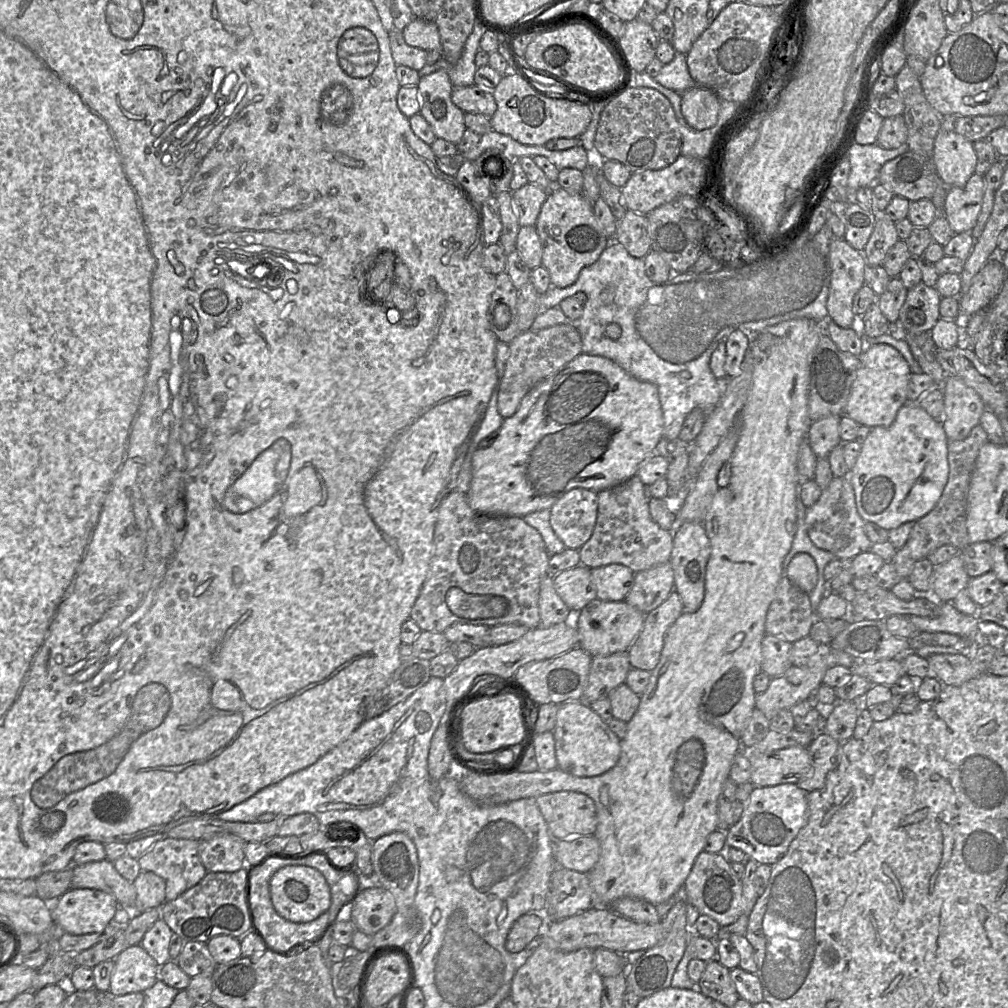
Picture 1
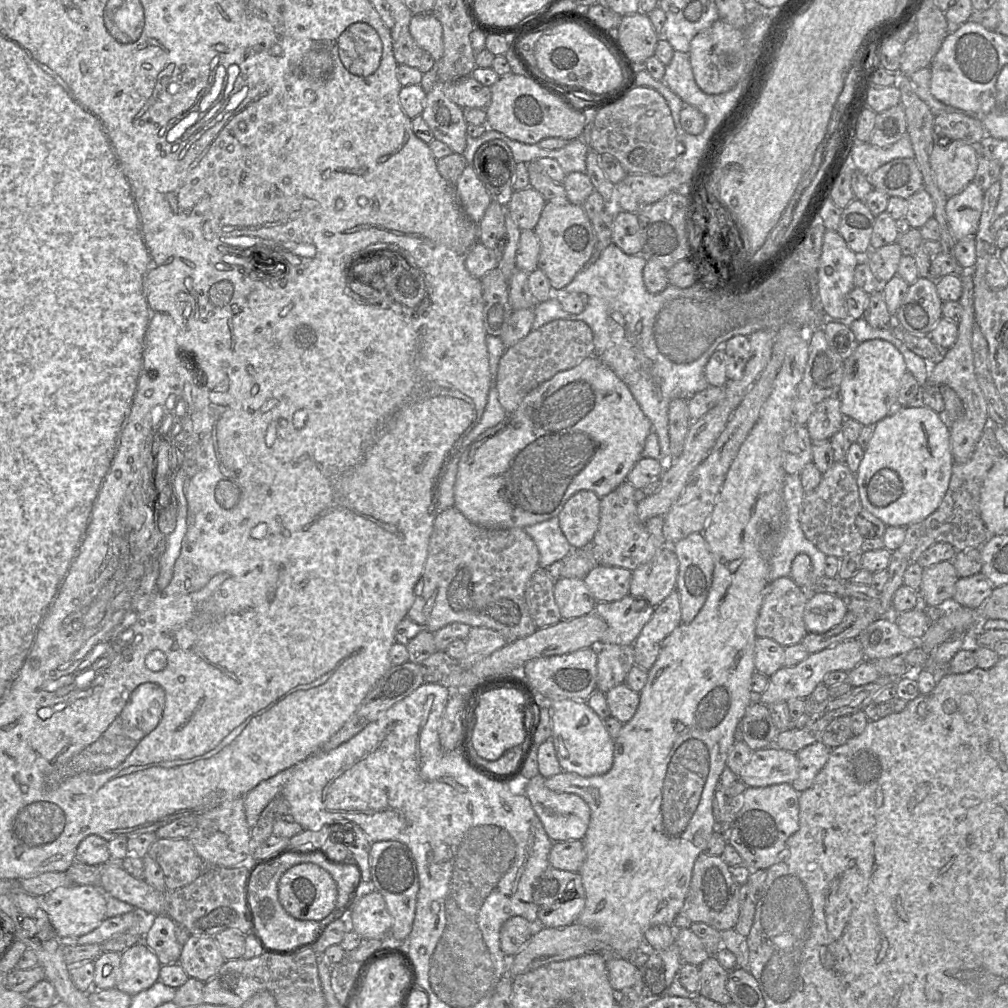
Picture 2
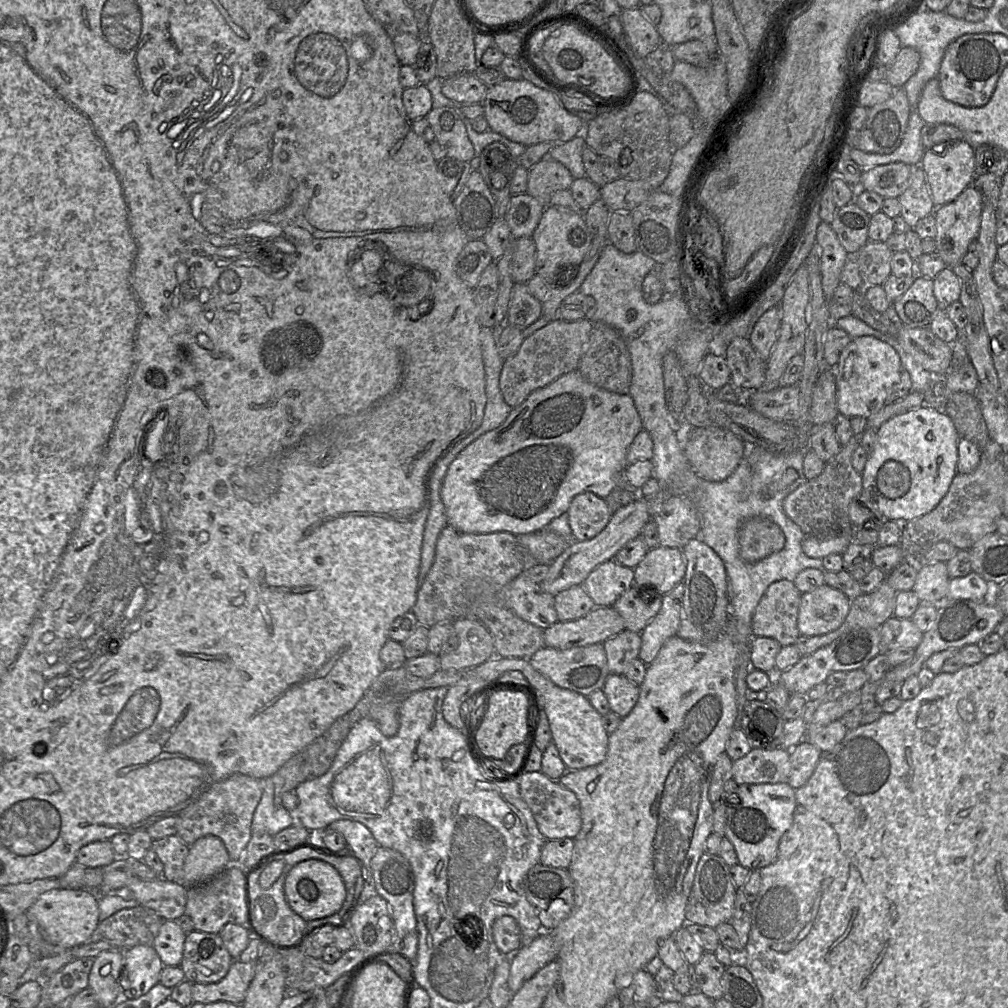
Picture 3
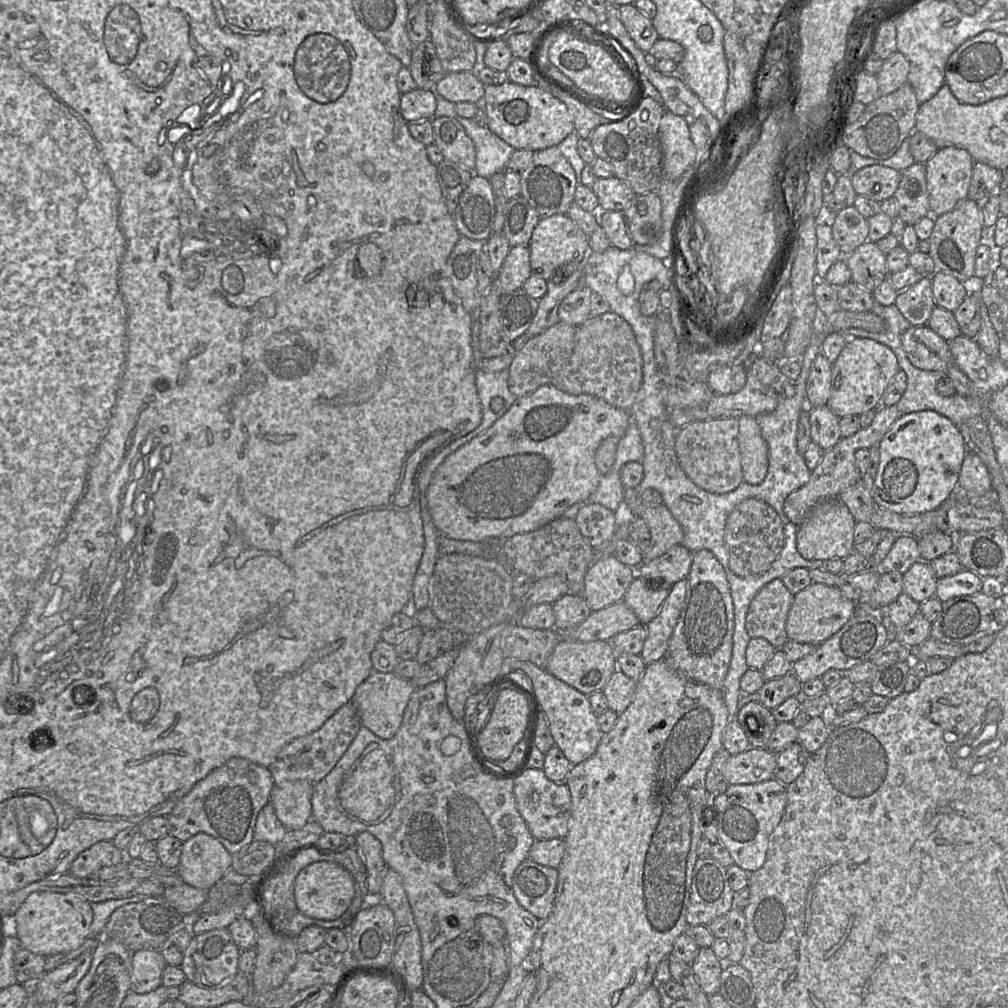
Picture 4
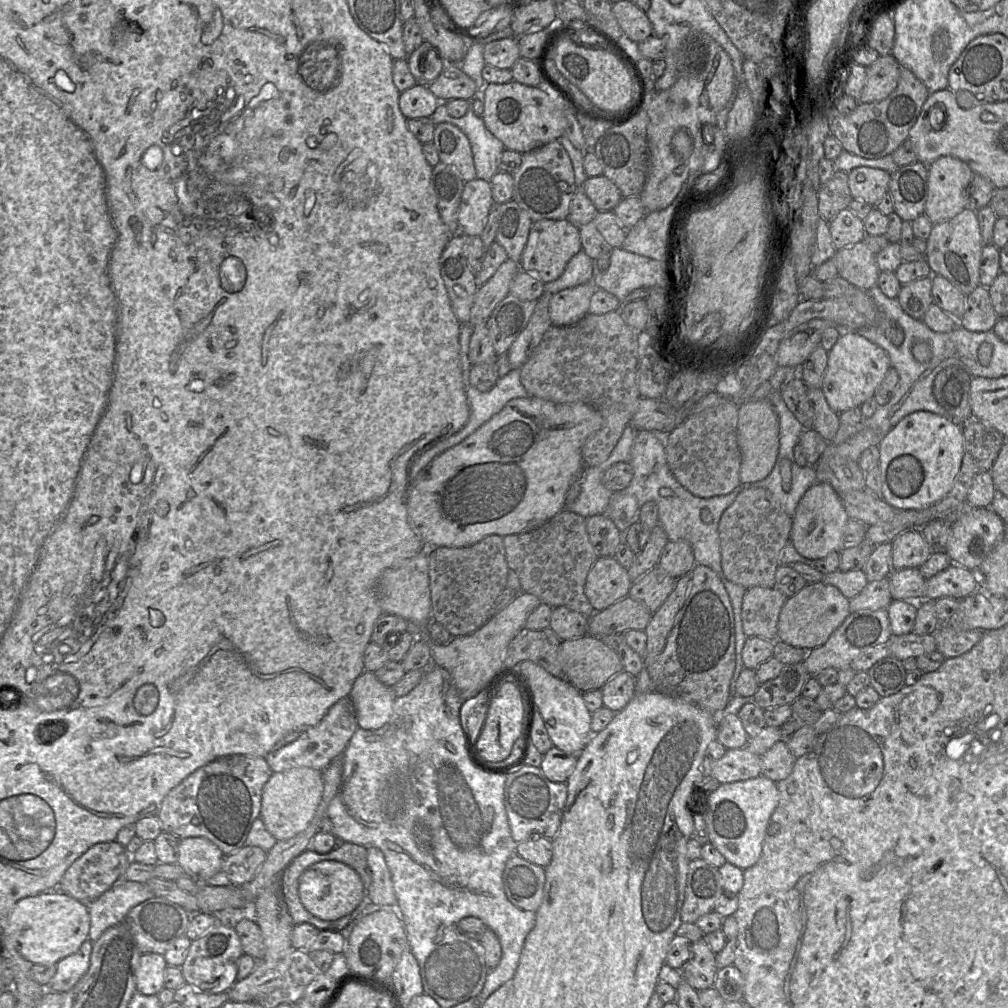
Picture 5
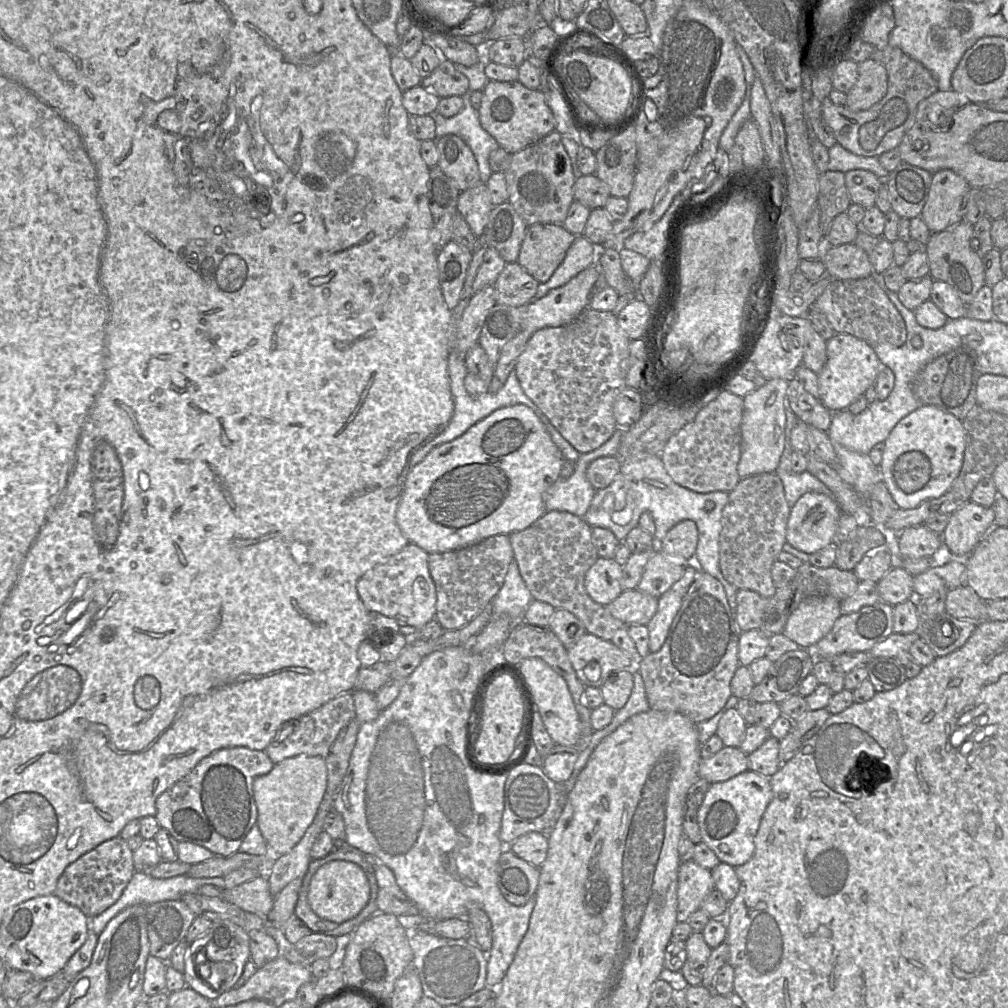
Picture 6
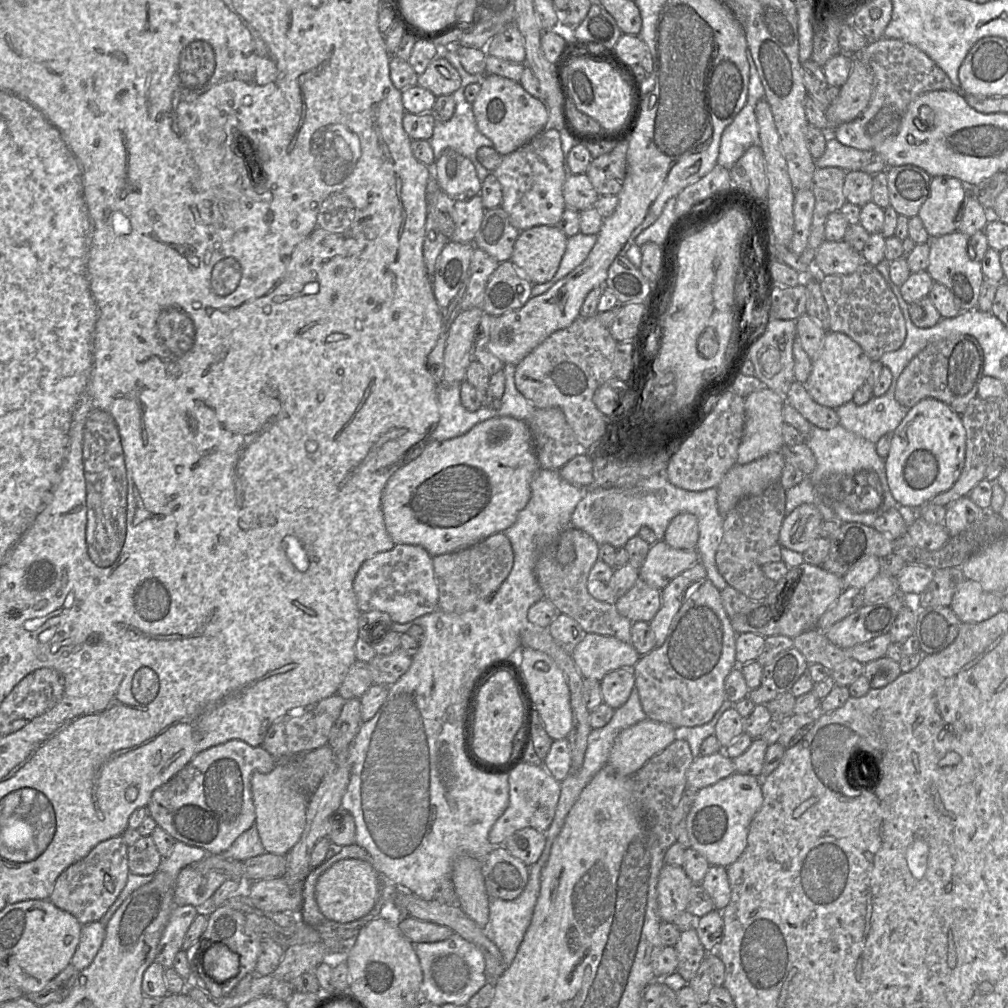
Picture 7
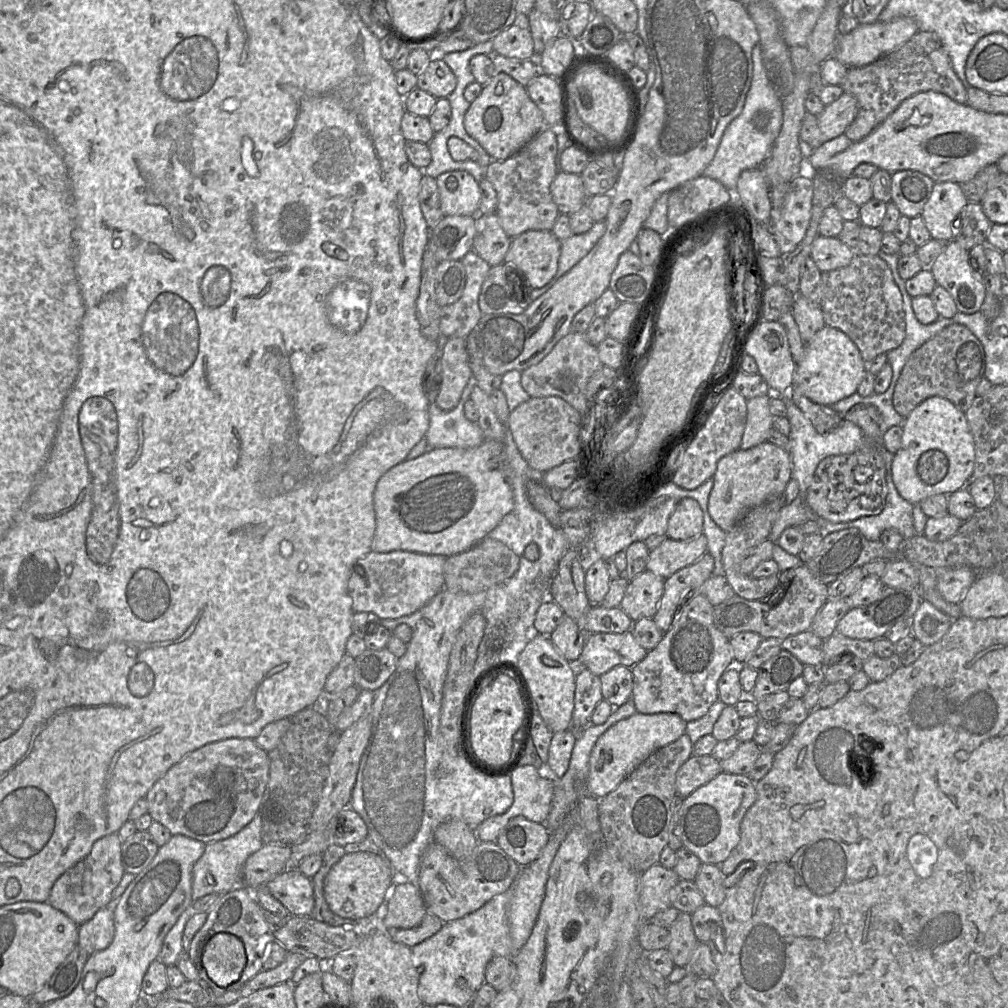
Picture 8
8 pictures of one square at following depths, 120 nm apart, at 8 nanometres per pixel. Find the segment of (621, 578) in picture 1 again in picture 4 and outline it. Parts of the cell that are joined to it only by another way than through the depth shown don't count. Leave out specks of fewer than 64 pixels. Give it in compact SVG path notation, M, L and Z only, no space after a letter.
M614 554L598 556L584 580L583 597L591 611L623 601L635 576L636 569L620 562Z

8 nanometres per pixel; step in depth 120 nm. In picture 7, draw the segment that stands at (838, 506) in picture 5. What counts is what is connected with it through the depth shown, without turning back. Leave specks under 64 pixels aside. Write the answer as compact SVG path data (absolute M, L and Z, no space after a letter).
M802 504L785 516L778 543L802 554L820 537L822 522L822 514L815 505Z

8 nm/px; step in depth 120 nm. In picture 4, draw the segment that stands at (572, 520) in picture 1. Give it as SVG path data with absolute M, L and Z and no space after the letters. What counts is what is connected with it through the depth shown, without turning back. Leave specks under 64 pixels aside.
M583 503L575 522L585 540L596 549L612 539L617 514L600 504Z

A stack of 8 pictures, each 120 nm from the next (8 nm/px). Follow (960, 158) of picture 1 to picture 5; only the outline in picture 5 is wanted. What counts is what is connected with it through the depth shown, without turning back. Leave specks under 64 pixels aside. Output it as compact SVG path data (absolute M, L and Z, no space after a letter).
M942 156L928 166L928 197L924 214L933 224L947 221L968 204L968 187L974 173L962 160L953 156Z

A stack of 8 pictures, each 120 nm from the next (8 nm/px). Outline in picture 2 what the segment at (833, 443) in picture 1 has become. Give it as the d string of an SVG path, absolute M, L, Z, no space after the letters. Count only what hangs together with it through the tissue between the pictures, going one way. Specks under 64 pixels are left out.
M839 396L824 399L817 405L806 424L811 440L818 442L831 439L842 429L844 419Z

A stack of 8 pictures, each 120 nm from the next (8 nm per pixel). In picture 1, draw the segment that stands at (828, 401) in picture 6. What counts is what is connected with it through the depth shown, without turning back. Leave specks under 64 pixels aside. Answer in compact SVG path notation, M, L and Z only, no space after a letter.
M888 344L866 345L858 356L860 365L851 386L844 414L860 425L890 426L898 410L907 402L910 368L899 351Z

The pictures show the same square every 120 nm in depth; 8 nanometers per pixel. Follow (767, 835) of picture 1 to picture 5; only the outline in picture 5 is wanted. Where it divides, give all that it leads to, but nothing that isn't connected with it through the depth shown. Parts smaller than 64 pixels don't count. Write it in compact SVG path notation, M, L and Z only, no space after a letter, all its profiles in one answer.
M759 775L748 780L720 784L707 798L703 813L709 842L742 871L759 860L768 824L779 803L779 790L771 779Z

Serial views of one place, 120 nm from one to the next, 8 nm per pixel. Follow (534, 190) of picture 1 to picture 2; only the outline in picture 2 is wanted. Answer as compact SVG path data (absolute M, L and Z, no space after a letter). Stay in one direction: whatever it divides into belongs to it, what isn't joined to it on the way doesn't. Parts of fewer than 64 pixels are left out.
M534 188L513 191L505 209L521 230L534 230L547 201Z

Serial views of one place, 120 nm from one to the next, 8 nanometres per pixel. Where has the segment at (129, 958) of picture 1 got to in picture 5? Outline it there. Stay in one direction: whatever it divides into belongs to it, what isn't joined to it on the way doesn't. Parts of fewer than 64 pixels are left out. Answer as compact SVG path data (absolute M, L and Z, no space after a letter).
M147 953L140 957L136 973L136 990L143 995L157 995L164 987L168 964L161 954Z

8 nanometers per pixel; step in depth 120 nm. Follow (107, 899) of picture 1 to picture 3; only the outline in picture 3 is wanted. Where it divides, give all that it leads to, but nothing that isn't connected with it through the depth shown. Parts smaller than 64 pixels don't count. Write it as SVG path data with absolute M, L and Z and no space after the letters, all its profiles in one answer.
M58 888L47 891L29 907L26 914L35 922L44 939L53 945L73 948L89 941L99 924L99 904L97 891Z

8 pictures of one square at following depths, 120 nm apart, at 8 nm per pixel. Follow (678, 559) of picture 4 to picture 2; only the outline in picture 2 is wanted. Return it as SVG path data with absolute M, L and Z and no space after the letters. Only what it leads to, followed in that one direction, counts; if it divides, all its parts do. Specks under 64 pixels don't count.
M670 545L661 546L645 564L632 571L629 594L652 607L676 590L678 558Z

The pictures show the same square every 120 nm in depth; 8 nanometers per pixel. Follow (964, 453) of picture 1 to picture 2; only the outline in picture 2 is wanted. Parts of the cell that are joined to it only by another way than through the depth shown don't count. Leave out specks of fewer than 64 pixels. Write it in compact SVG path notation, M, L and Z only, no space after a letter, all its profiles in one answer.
M988 424L983 429L971 457L965 463L953 463L948 489L938 508L925 519L906 527L903 543L891 553L887 568L888 580L880 592L881 606L892 614L892 599L896 590L903 585L906 569L916 563L921 554L938 542L951 544L957 551L980 548L989 538L989 533L980 514L980 495L986 475L994 463L1004 454L999 445L994 426Z

